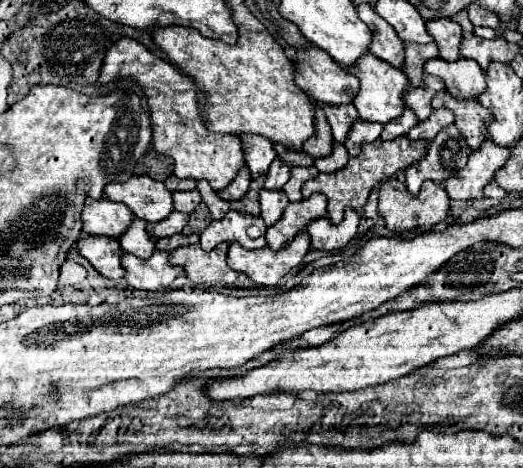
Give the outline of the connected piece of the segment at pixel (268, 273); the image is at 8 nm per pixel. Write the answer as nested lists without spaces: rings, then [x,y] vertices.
[[[299,232],[291,244],[283,250],[275,252],[271,248],[261,250],[245,250],[241,244],[233,242],[229,246],[227,264],[235,272],[247,274],[253,282],[261,286],[277,286],[279,280],[295,266],[301,264],[303,256],[309,252],[309,236],[307,232]]]

